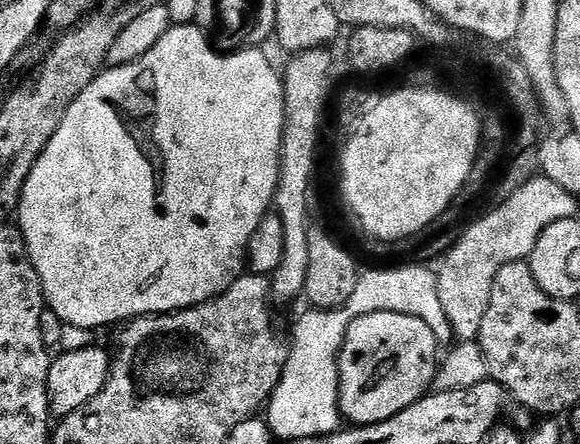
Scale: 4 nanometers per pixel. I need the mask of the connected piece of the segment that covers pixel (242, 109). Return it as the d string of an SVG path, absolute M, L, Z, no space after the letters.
M194 24L171 25L168 33L160 40L160 44L156 44L156 48L152 48L152 52L148 52L140 60L136 60L127 66L112 66L103 69L102 73L92 80L92 84L88 84L88 88L84 88L84 92L80 92L80 96L76 96L76 100L68 108L60 128L56 128L56 136L52 136L52 140L44 148L44 152L36 160L36 164L24 184L22 197L16 211L16 219L18 218L16 226L22 232L22 239L26 241L28 256L42 281L42 292L46 296L47 307L54 310L56 316L65 325L97 331L98 326L110 326L113 322L126 324L133 319L144 318L149 314L171 314L174 310L187 310L212 300L218 294L224 293L237 278L242 277L244 267L247 265L246 249L250 247L252 232L256 232L260 220L264 220L264 216L271 213L274 204L274 193L278 187L278 177L282 167L282 135L286 133L286 105L284 104L284 88L282 87L279 71L274 71L273 64L261 54L261 49L258 48L242 48L237 52L219 52L212 45L207 31L205 34L204 31L197 30L196 27L197 25Z

